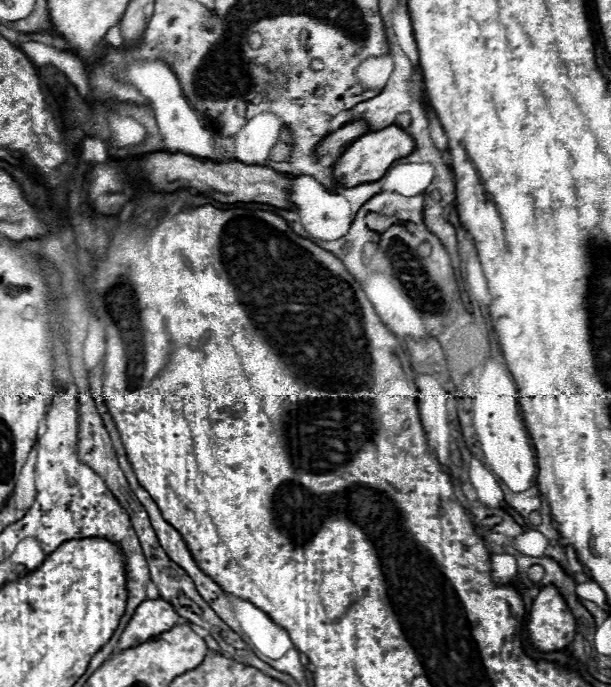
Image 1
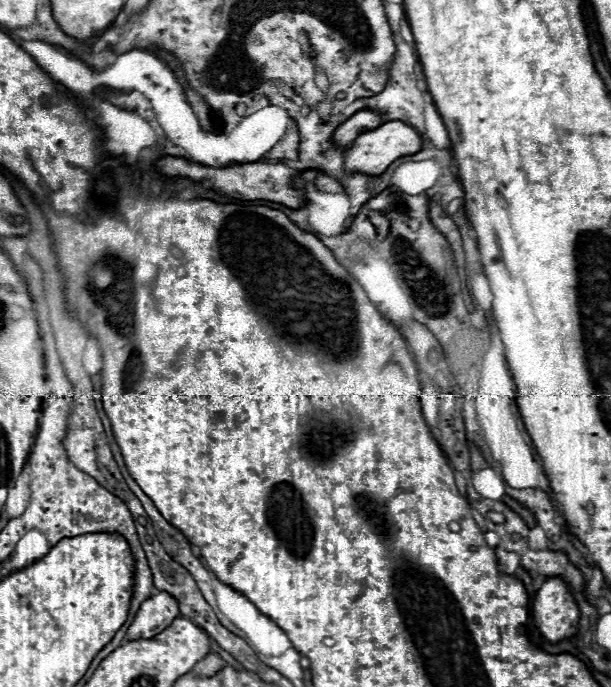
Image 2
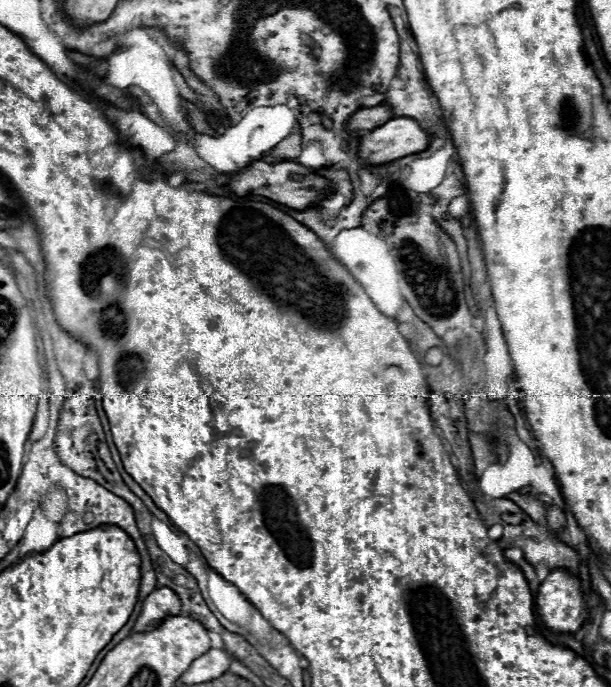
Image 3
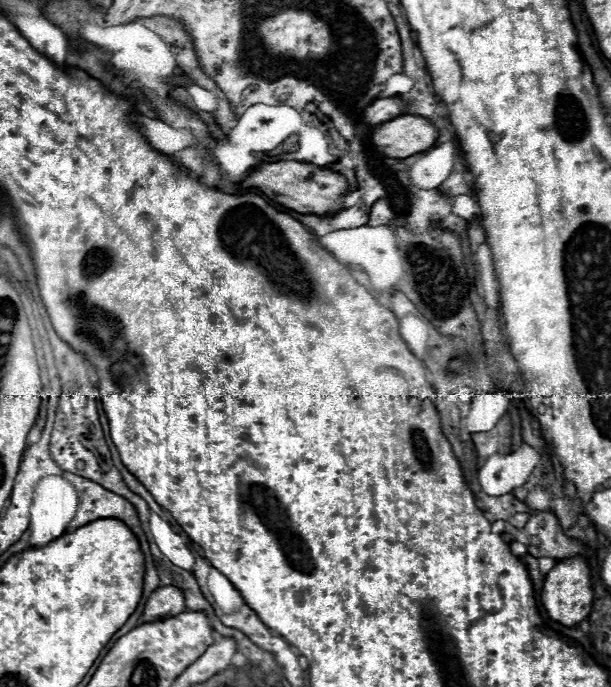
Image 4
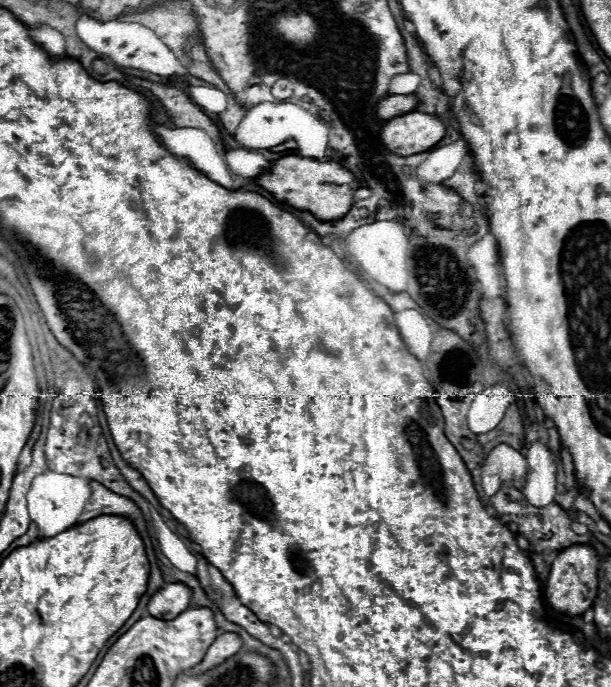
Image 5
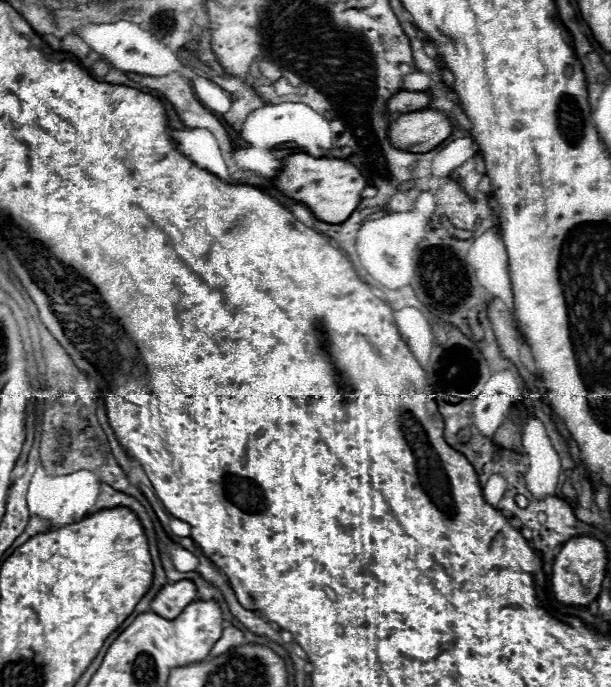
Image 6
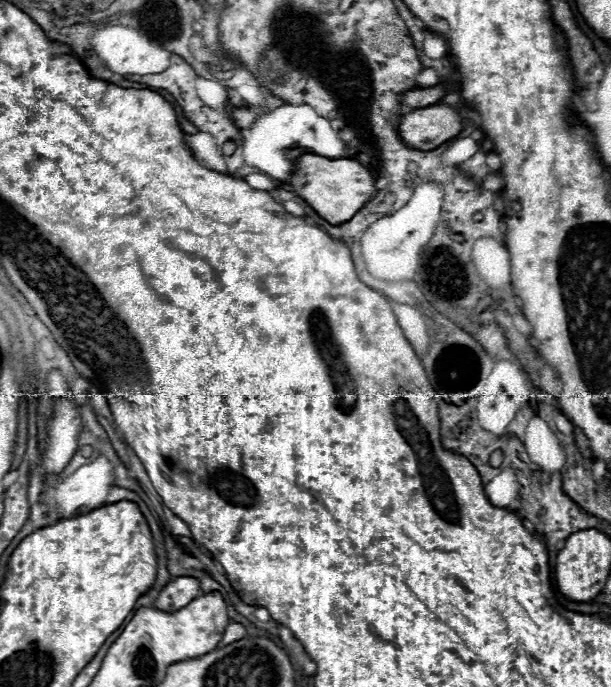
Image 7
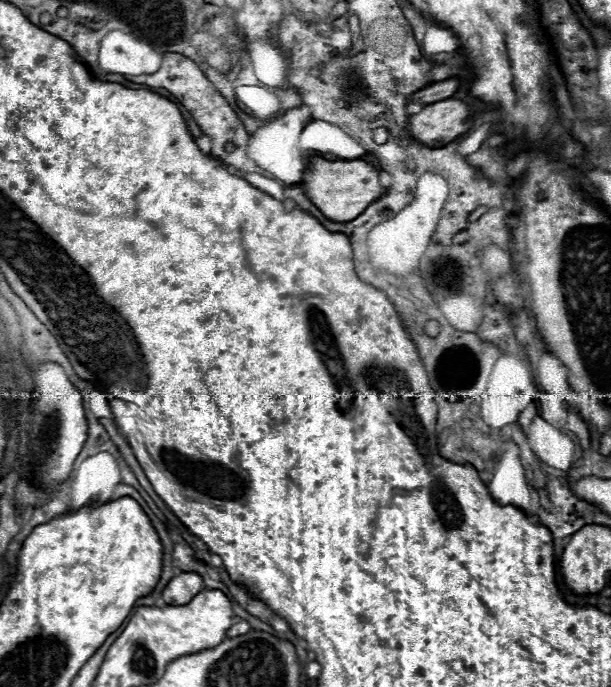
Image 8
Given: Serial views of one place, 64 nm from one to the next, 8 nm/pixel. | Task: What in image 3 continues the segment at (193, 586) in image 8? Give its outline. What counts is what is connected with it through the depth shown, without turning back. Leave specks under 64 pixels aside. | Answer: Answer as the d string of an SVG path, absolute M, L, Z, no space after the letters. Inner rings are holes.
M156 588L142 606L142 612L134 624L134 632L144 632L160 622L156 620L164 620L166 616L176 616L182 612L182 602L180 596L170 590L170 588Z

